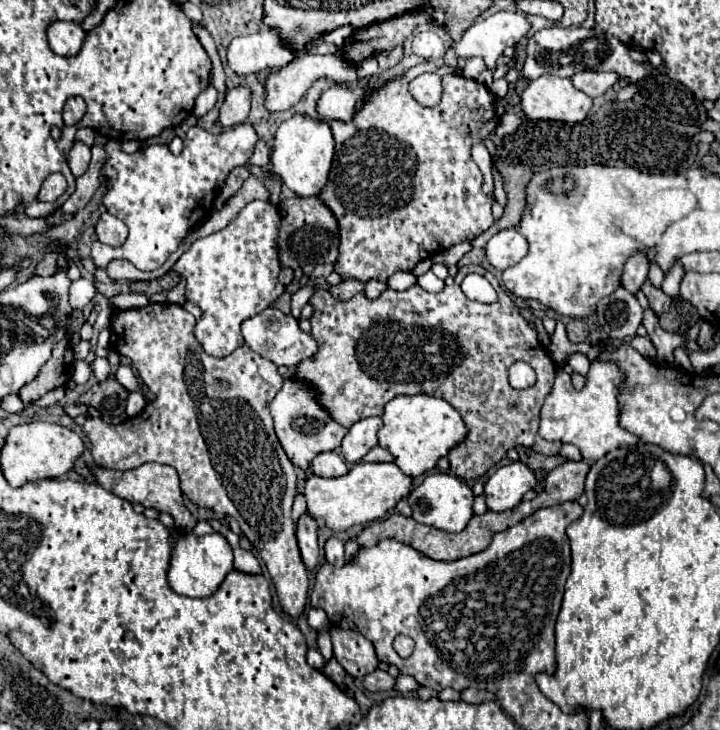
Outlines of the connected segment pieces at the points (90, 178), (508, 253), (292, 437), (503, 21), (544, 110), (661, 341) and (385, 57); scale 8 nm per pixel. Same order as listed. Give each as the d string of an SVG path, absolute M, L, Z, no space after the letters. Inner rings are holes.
M93 145L91 147L91 163L89 163L89 169L83 177L77 179L77 191L63 203L61 211L63 213L75 213L79 209L83 209L91 197L95 195L95 191L101 187L101 169L103 169L103 163L107 159L107 151L105 151L105 145Z
M509 227L499 231L485 247L487 251L487 259L489 263L499 269L505 271L507 267L515 265L517 261L521 261L527 255L527 239L523 239L523 235L519 235L517 227Z
M287 377L281 391L269 403L269 409L275 419L275 433L279 437L279 443L295 467L301 467L301 469L309 467L309 461L317 453L337 449L343 437L347 435L347 429L339 425L325 407L321 407L321 403L317 401L315 387L301 379Z
M499 11L491 17L487 17L485 21L477 21L475 25L471 25L461 41L453 43L455 51L459 57L463 59L471 59L471 57L483 57L486 63L486 76L482 76L483 85L489 87L493 83L493 74L496 67L496 61L501 57L501 53L507 49L507 47L515 47L523 37L527 37L531 25L527 21L527 17L519 11Z
M543 75L529 81L521 95L521 109L531 121L561 121L561 123L581 123L591 111L591 97L575 89L569 79L555 75Z
M639 291L637 293L637 299L641 303L641 307L645 309L645 317L643 317L643 325L647 329L647 335L649 339L653 341L655 349L657 349L657 357L659 361L669 361L669 365L673 365L675 357L673 357L673 351L679 349L679 347L685 347L685 339L681 335L673 335L673 333L667 333L659 327L659 321L657 317L653 315L653 311L649 309L649 303L645 299L645 295Z
M395 47L395 49L389 51L389 53L379 53L379 55L375 55L375 59L379 61L381 69L395 67L395 65L403 59L403 47Z

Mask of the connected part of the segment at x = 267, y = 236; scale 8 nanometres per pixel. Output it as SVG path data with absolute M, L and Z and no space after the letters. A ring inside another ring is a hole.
M251 201L223 231L197 239L173 265L173 269L187 279L185 299L203 311L203 317L197 319L195 325L195 339L207 355L227 357L241 347L241 323L271 307L285 291L279 283L279 227L281 215L275 205Z

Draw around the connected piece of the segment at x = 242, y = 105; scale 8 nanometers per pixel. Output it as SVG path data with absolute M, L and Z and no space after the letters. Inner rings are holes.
M247 87L231 89L221 105L221 115L217 123L225 129L243 123L249 115L249 103L251 103L251 91Z

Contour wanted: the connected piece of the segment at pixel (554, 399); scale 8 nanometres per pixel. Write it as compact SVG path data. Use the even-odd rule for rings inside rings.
M593 361L587 383L581 391L575 391L571 377L559 369L555 377L553 391L547 395L543 409L541 409L541 437L547 441L561 441L561 443L573 443L579 447L583 461L597 461L605 453L615 451L619 447L633 447L641 439L637 435L631 435L619 425L621 405L619 405L619 393L621 385L625 383L623 371L619 371L617 363L611 361Z

